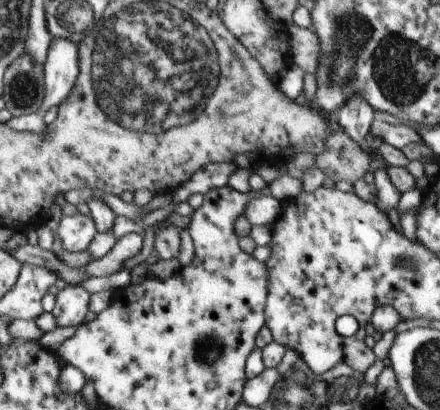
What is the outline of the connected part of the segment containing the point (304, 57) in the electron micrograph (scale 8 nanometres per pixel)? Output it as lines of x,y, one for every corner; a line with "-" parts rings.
297,25
290,27
290,46
292,62
303,73
315,74
320,62
320,38
315,32

